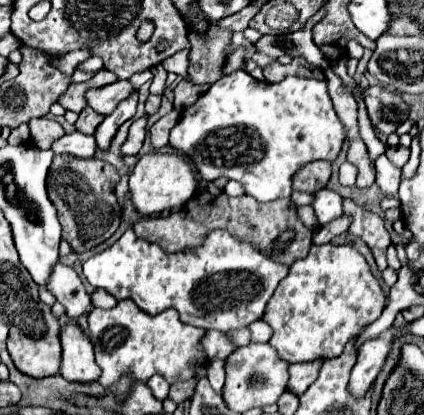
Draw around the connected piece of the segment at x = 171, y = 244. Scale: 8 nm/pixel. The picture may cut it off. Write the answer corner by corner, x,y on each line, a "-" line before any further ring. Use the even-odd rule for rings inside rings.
203,190
197,192
179,212
173,212
167,218
159,216
159,218
141,220
133,226
133,230
139,238
147,242
157,242
169,254
193,250
205,242
209,232
227,230
239,242
247,242
255,246
259,252
285,266
291,266
295,260
305,258
311,248
311,230
299,222
291,198
281,198
263,204
251,196
231,198
227,194
221,194
213,198
209,192

